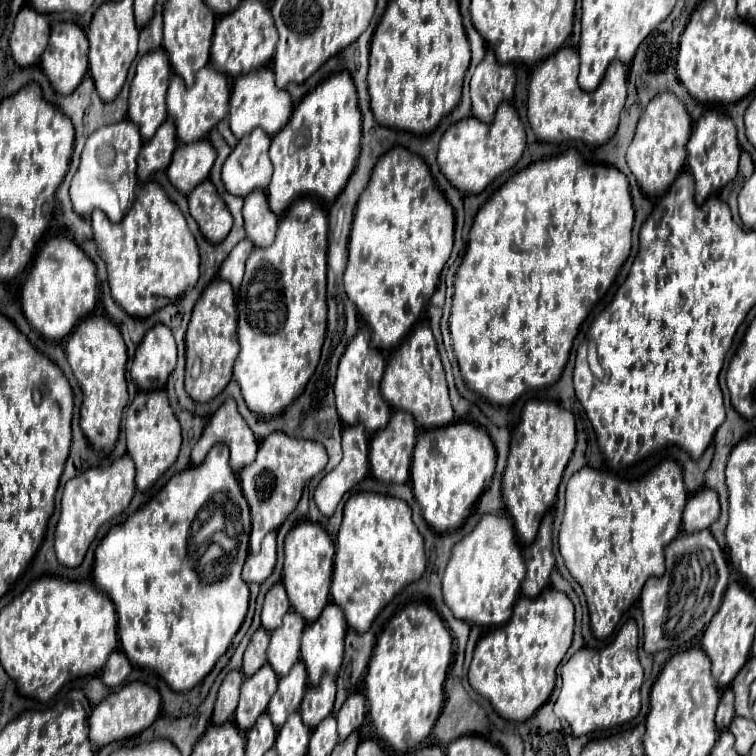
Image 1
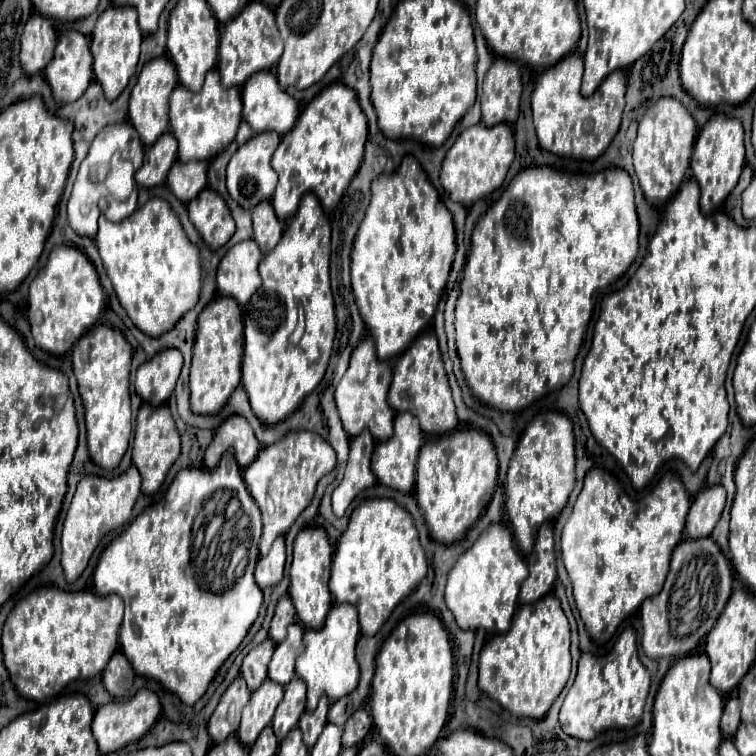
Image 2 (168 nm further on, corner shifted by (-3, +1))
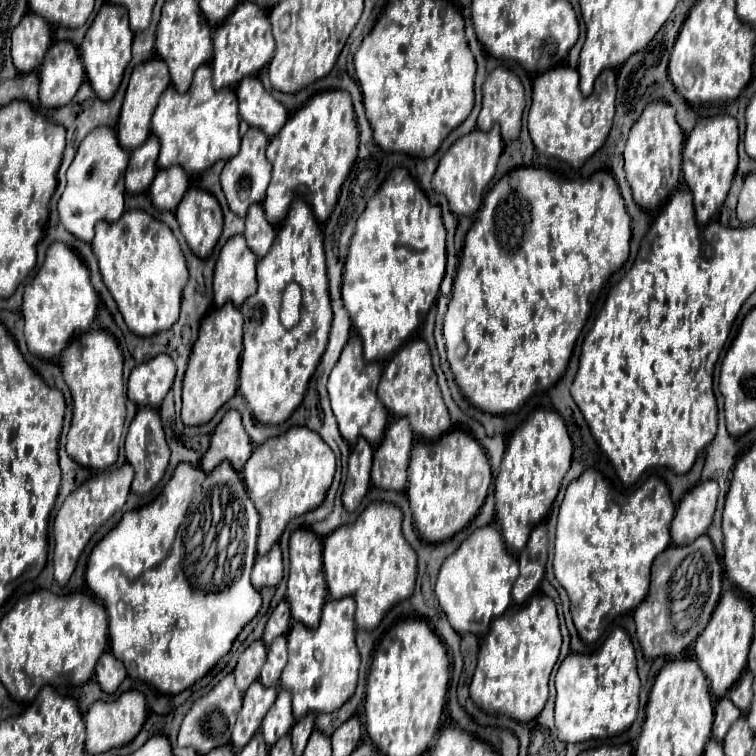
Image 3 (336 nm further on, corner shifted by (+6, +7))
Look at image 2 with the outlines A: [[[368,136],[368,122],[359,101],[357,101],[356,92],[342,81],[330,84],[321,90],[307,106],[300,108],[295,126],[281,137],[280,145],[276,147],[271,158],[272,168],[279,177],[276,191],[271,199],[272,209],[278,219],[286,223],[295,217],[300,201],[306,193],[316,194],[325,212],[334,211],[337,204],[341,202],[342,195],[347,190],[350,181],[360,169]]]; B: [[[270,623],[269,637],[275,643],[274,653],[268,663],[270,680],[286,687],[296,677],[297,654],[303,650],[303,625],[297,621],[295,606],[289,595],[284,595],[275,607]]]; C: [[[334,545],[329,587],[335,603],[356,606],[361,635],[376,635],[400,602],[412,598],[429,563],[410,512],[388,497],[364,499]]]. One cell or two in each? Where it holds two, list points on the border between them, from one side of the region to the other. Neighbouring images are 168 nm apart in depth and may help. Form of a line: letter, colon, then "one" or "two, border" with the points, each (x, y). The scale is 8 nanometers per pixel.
A: one
B: two, border (297, 622), (292, 623), (286, 629), (286, 635), (283, 640), (275, 644)
C: one

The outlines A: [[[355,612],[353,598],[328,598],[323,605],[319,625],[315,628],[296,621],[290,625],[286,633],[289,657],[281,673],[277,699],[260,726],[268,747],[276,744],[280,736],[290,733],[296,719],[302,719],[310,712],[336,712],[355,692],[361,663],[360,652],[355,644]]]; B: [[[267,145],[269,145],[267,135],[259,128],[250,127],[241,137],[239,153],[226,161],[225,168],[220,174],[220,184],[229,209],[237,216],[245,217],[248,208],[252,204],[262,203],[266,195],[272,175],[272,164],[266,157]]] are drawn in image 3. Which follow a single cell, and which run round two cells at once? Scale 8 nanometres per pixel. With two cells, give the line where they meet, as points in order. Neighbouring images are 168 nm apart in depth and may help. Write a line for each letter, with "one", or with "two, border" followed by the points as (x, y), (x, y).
A: two, border (280, 687), (282, 686), (291, 693), (291, 711), (295, 719)
B: one

